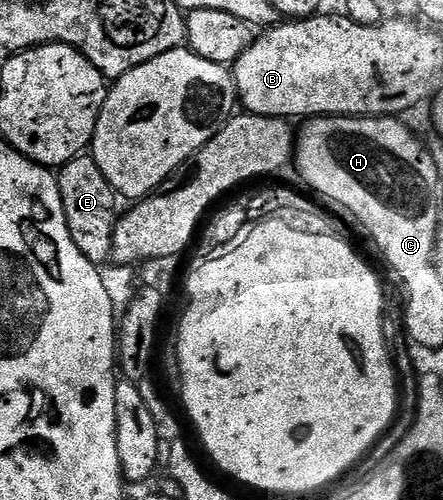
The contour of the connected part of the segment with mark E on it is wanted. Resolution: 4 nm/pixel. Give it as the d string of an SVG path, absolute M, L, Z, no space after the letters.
M80 156L69 160L58 168L57 177L61 204L65 208L65 220L69 224L69 236L73 236L73 244L77 244L77 248L81 248L81 252L90 262L103 264L103 261L111 258L113 232L117 221L117 209L115 210L117 195L114 188L109 184L109 180L105 180L105 172L101 172L101 168L91 156Z

